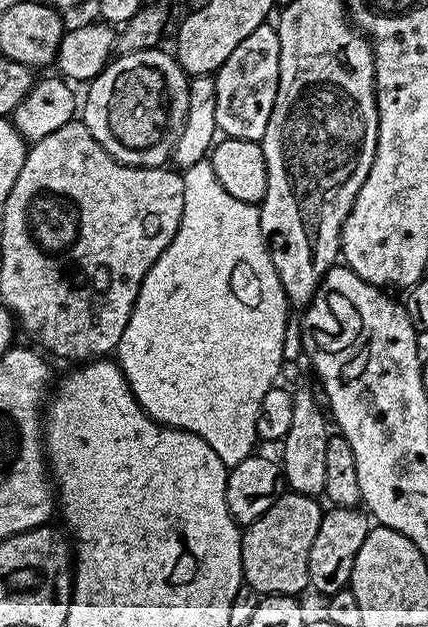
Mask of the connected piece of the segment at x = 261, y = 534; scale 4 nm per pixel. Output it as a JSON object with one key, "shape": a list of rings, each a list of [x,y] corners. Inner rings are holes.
{"shape":[[[287,490],[256,521],[245,524],[242,531],[242,577],[245,586],[258,592],[259,596],[292,595],[301,596],[302,590],[310,587],[308,577],[308,553],[312,550],[312,541],[316,541],[316,529],[324,507],[313,495],[301,495]]]}

